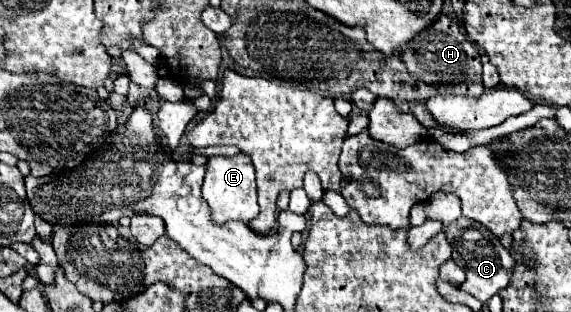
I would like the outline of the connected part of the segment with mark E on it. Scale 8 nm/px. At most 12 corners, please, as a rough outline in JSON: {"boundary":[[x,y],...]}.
{"boundary":[[246,153],[206,163],[202,197],[214,223],[258,215]]}

